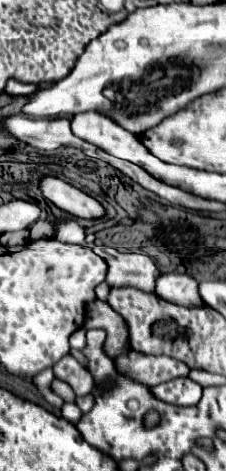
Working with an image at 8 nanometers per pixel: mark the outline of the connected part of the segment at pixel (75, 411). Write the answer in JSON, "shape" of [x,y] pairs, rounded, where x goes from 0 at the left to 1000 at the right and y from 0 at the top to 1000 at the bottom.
{"shape":[[[288,854],[279,866],[270,866],[270,879],[279,879],[279,887],[288,887],[296,896],[323,896],[323,900],[341,900],[341,896],[358,892],[358,883],[367,883],[358,866],[350,866],[332,854]]]}

